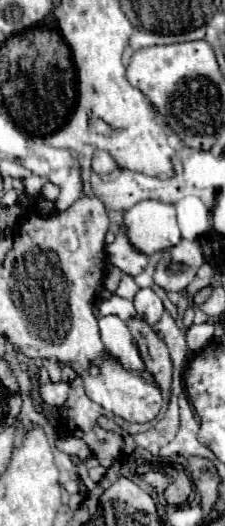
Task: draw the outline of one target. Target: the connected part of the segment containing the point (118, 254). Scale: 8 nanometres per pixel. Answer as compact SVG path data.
M125 228L119 230L115 242L105 248L105 254L107 254L107 262L111 262L113 266L117 266L121 272L125 272L129 276L137 276L147 266L147 256L139 254L129 244L129 240L125 236Z

